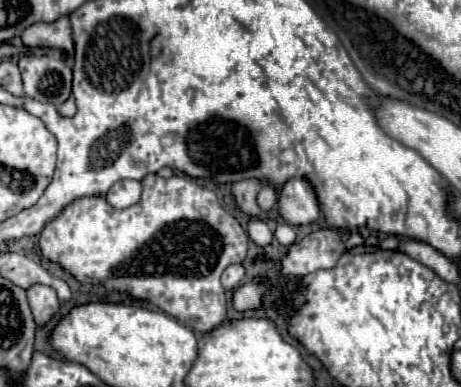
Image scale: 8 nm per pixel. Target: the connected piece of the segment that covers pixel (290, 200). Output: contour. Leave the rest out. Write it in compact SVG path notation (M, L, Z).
M289 179L279 195L279 211L291 225L307 225L321 217L321 203L315 195L313 185L301 179Z

